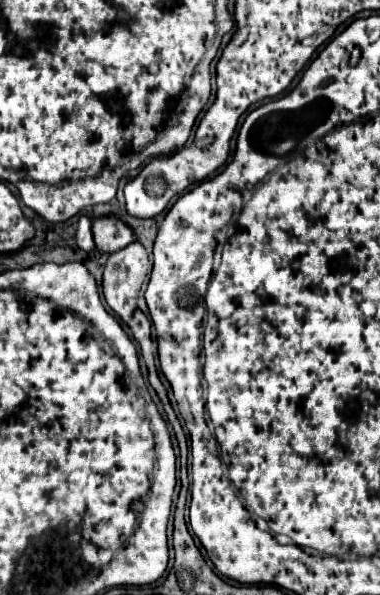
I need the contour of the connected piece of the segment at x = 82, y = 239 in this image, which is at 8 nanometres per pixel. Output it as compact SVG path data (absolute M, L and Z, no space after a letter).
M81 215L79 219L79 227L77 227L77 235L75 235L77 247L83 251L93 251L95 243L93 243L93 235L91 235L91 219Z

